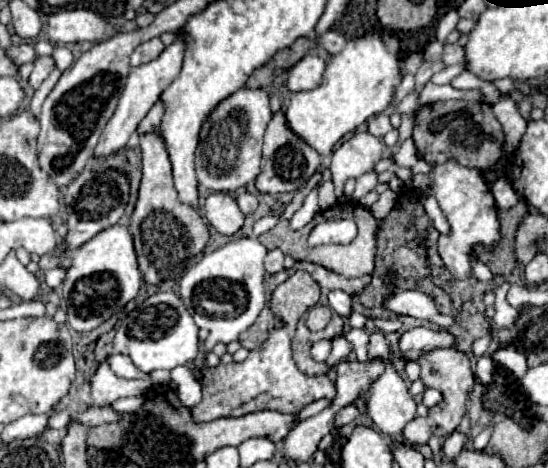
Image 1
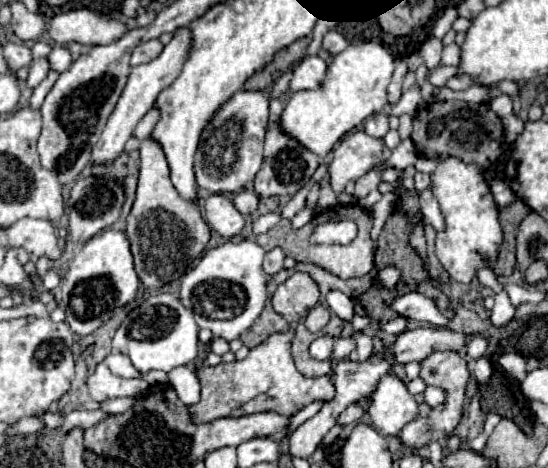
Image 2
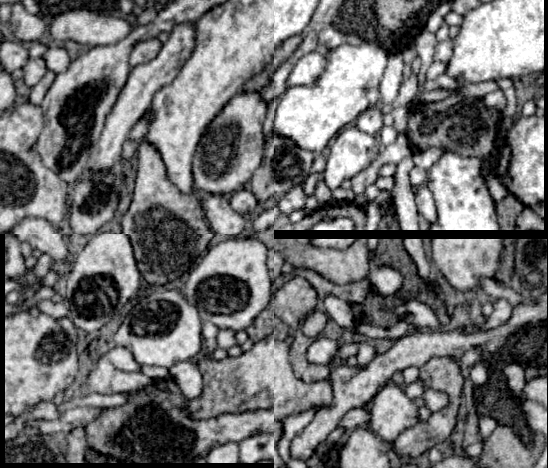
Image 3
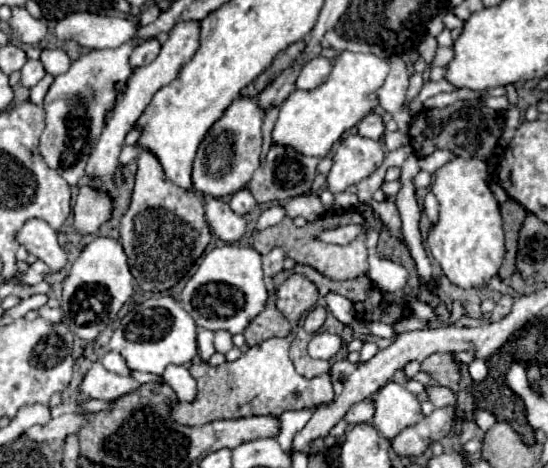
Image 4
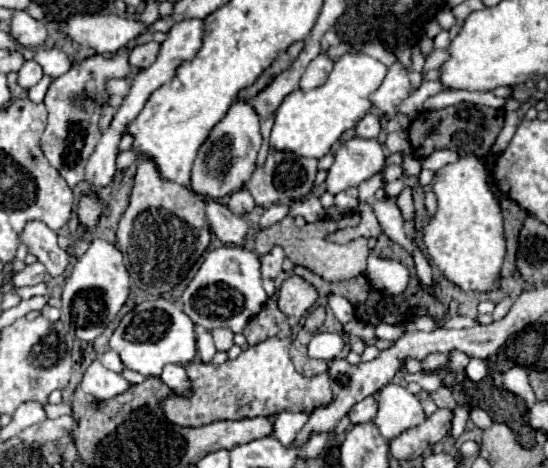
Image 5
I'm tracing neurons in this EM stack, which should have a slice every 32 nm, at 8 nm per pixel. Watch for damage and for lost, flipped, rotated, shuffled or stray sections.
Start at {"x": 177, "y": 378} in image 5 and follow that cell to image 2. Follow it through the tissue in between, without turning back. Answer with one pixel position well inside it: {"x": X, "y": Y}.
{"x": 184, "y": 380}

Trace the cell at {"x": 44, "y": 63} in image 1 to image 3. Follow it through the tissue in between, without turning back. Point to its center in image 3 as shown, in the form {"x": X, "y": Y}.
{"x": 33, "y": 70}

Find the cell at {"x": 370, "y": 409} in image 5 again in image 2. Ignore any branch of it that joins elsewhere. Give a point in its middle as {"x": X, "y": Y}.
{"x": 356, "y": 412}

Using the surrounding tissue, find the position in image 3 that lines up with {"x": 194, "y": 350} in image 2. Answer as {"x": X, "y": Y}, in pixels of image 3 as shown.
{"x": 198, "y": 345}

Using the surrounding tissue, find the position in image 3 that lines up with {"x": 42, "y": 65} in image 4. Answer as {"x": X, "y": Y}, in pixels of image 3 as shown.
{"x": 41, "y": 64}

